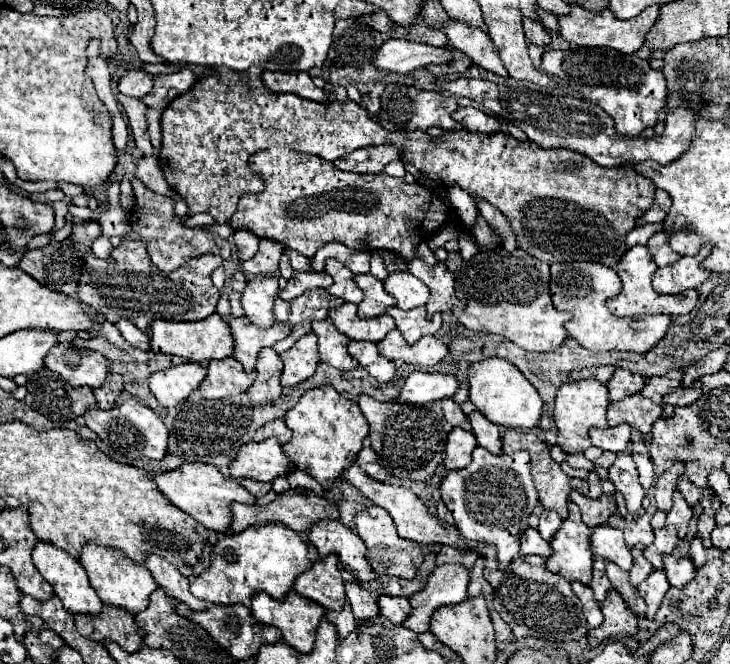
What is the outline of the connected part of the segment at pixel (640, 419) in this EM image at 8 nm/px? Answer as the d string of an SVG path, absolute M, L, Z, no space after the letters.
M635 394L635 396L629 396L625 400L609 404L607 424L617 426L617 424L627 422L629 426L637 428L645 436L651 432L651 426L661 416L663 416L663 406L657 406L651 400L647 400L645 396Z

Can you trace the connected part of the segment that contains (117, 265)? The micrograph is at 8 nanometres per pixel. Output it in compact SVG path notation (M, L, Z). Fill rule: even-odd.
M123 240L113 248L107 260L99 260L93 254L85 256L81 284L77 288L79 300L87 306L93 306L109 322L119 320L121 316L131 320L139 330L149 328L151 320L201 320L211 316L216 310L220 298L219 290L211 284L211 272L219 268L223 260L217 256L199 256L191 264L165 274L149 260L147 248L137 240ZM185 290L185 292L183 292ZM187 302L187 304L185 304ZM199 316L199 318L197 318Z

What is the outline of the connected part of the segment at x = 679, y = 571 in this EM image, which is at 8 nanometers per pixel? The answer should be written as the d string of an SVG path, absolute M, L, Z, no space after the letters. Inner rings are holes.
M673 554L663 556L663 568L667 572L667 580L675 588L683 588L687 582L695 578L695 566L689 556L675 558Z

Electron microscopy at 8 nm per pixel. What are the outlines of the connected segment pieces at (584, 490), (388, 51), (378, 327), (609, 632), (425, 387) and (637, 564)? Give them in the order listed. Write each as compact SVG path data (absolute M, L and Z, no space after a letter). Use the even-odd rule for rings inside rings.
M507 430L505 436L503 436L503 452L511 454L511 452L517 452L517 450L527 450L531 454L531 476L533 476L533 482L535 482L535 488L539 492L539 500L543 502L543 506L549 508L549 510L555 510L561 518L567 518L567 498L569 498L569 492L577 490L577 492L586 495L589 492L587 481L565 476L565 472L561 470L559 462L551 460L549 446L545 442L541 442L535 434Z
M387 40L375 58L375 66L387 72L411 74L419 66L445 64L451 60L451 54L443 48L417 44L409 40Z
M341 304L339 308L331 308L329 320L341 334L347 334L351 340L367 340L367 342L379 342L387 336L389 330L395 328L395 322L391 320L389 314L381 314L379 318L371 320L361 320L357 316L355 304Z
M609 590L607 598L601 602L601 610L603 610L603 624L589 630L589 644L595 648L599 646L603 640L607 638L615 638L621 634L637 634L637 614L627 606L627 602L615 592Z
M411 372L401 388L399 402L425 404L425 402L443 400L443 398L453 398L457 388L459 388L459 382L453 374Z
M637 544L637 546L633 546L633 550L631 550L631 554L633 554L633 568L631 568L631 582L633 584L639 584L641 580L645 580L647 576L649 576L649 572L653 570L653 566L645 560L645 556L643 556L643 544Z

